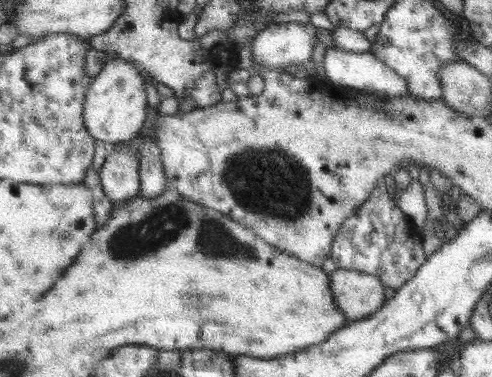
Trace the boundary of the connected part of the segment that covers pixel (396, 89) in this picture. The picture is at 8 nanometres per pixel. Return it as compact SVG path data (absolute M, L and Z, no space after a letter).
M336 47L328 48L324 54L324 72L331 84L341 88L364 90L378 96L402 97L409 94L407 82L402 75L396 74L389 66L376 58L369 51L348 52Z

